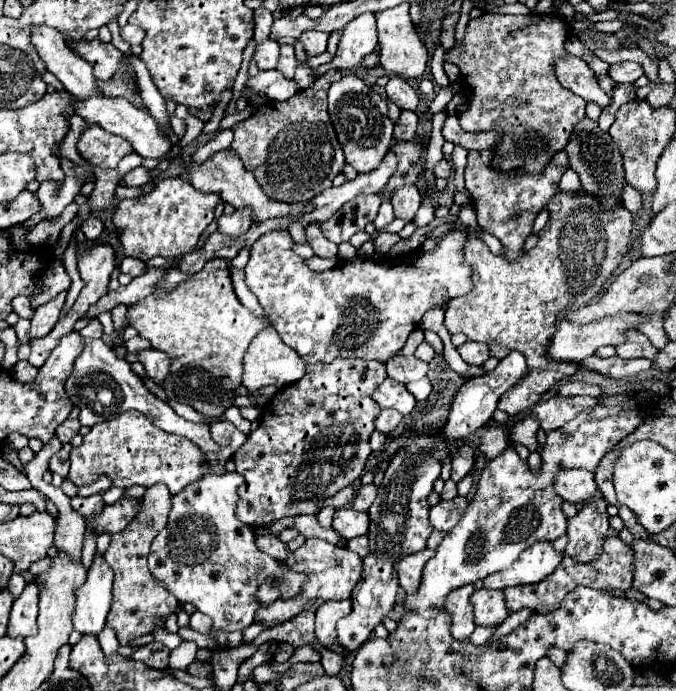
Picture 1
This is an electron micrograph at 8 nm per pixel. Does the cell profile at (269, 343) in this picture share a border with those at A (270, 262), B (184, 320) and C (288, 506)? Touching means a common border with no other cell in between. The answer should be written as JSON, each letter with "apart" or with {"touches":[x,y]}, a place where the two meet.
{"A":{"touches":[287,345]},"B":{"touches":[245,351]},"C":{"touches":[298,380]}}

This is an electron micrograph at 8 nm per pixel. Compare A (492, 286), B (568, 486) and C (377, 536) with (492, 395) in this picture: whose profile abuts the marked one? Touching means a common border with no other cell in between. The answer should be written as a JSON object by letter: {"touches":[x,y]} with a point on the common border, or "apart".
{"A":{"touches":[520,378]},"B":"apart","C":{"touches":[445,438]}}

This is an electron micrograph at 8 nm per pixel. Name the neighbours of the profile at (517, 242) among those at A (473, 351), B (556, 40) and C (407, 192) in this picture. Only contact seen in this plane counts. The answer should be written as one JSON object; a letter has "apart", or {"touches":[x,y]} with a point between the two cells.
{"A":"apart","B":{"touches":[543,169]},"C":"apart"}

